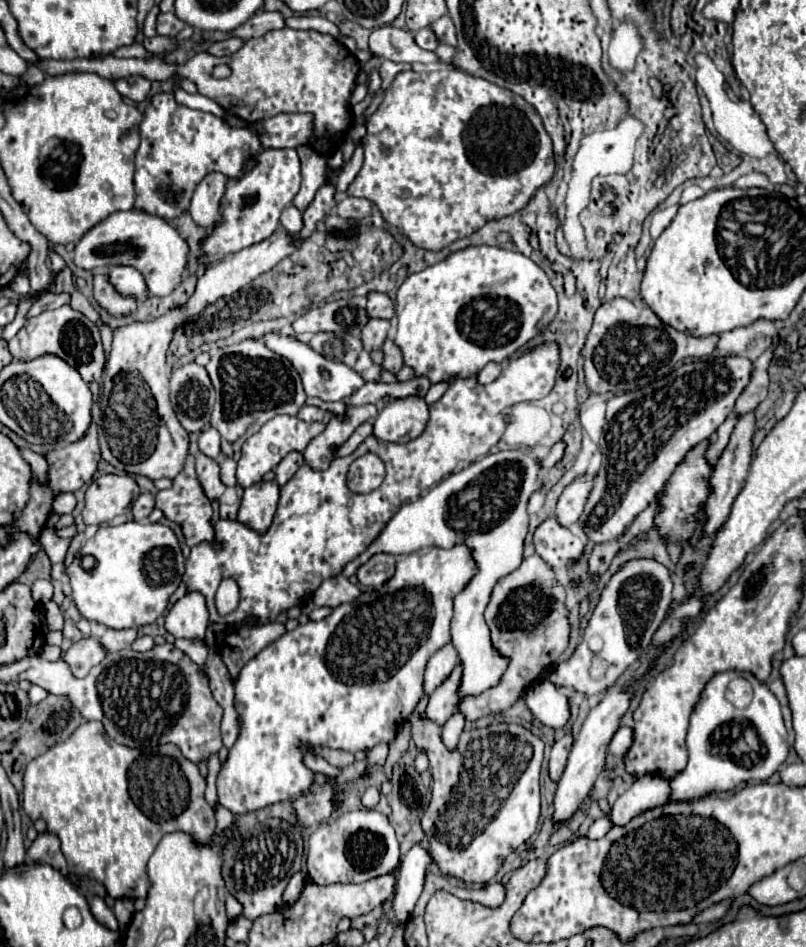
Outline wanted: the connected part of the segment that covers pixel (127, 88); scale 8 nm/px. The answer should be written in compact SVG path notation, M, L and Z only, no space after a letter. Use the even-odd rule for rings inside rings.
M126 78L126 80L118 80L114 84L122 96L130 98L136 104L146 102L150 96L150 82L146 78Z

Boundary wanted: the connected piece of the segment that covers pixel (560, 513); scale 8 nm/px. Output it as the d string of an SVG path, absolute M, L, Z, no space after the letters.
M586 476L576 478L570 486L564 488L564 492L560 494L558 504L556 504L556 518L558 518L560 526L570 528L580 518L586 498L590 494L590 488L592 488L592 484Z

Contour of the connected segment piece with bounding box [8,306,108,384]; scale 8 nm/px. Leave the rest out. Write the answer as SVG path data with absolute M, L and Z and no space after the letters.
M60 306L56 310L44 310L40 316L26 320L24 328L8 342L10 354L16 360L34 360L44 354L54 354L68 362L80 372L84 382L100 382L106 372L106 354L100 340L100 330L84 314L72 310L70 306Z

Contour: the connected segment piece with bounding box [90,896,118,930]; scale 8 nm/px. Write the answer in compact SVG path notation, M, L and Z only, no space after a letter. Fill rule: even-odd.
M90 896L90 910L100 924L108 926L110 930L118 930L118 922L116 922L114 912L104 904L104 900L100 896Z

